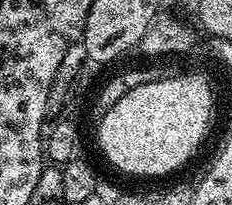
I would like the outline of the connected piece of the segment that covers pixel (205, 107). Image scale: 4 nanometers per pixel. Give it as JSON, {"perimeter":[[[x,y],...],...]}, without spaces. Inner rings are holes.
{"perimeter":[[[187,72],[184,76],[169,74],[157,82],[145,82],[129,90],[129,94],[125,94],[125,98],[98,121],[99,148],[119,172],[128,172],[131,176],[167,176],[182,164],[189,163],[191,155],[202,146],[214,108],[215,96],[211,93],[210,82],[195,72]]]}

